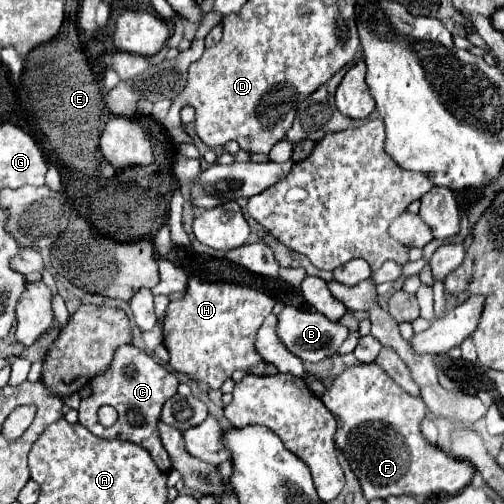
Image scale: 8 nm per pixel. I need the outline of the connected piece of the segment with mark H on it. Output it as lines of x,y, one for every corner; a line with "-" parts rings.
191,278
185,298
169,304
163,324
163,344
171,354
171,368
195,376
197,382
205,382
213,390
219,390
235,370
249,372
261,360
253,342
273,306
275,300
257,288

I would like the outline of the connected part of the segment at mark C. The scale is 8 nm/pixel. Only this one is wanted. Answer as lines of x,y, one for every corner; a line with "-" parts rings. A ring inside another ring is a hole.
127,344
127,346
117,348
115,358
113,358
111,366
107,368
107,372
93,378
89,382
89,386
91,386
91,396
83,398
81,406
79,406
79,424
89,428
95,436
135,442
153,456
159,470
163,470
163,472
171,470
171,460
169,460
167,450
161,444
161,438
157,436
157,426
161,422
159,420
161,406
165,404
165,400
169,396
177,394
179,378
173,372
169,372
167,368
163,368
159,362
155,362
153,356
145,354
143,350
135,348
133,344
-
103,404
109,404
119,412
119,418
111,428
101,426
97,420
97,410

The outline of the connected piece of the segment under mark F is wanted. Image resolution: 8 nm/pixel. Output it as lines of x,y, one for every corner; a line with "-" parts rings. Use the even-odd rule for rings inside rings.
375,362
345,368
321,398
337,420
335,446
355,472
363,496
367,500
403,494
427,498
437,492
461,492
471,482
471,464
447,456
441,448
431,446
423,438
419,426
425,418
425,402
407,394
385,370
377,368
381,366
-
373,386
377,386
377,390

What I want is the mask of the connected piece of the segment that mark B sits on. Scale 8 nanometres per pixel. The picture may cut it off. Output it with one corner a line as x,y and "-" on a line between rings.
285,306
277,314
275,330
277,330
277,336
281,336
281,342
285,344
285,348
289,348
289,352
293,352
301,360
309,360
309,362
321,362
321,360
329,358
347,338
347,328
341,326
339,322
331,322
329,318
325,318
323,314
317,314
317,312
303,312
295,306

